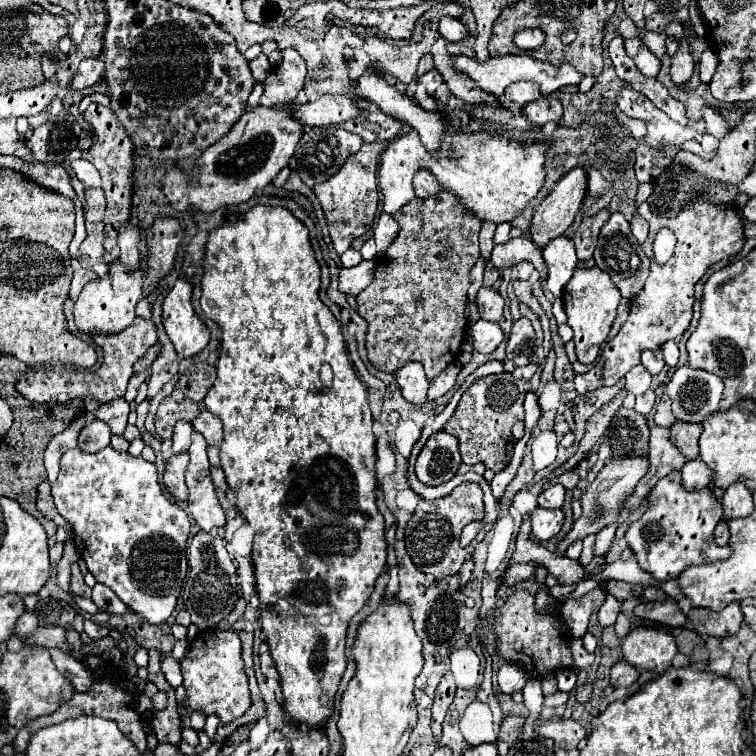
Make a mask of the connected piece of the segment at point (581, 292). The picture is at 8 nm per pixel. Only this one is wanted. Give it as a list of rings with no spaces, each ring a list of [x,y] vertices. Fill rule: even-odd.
[[[578,268],[574,270],[574,276],[570,282],[564,286],[562,292],[562,302],[566,306],[568,314],[568,326],[574,330],[574,344],[576,344],[576,354],[582,364],[592,364],[598,354],[600,346],[608,338],[610,326],[616,318],[616,308],[620,302],[620,290],[616,290],[612,278],[604,274],[600,268]]]

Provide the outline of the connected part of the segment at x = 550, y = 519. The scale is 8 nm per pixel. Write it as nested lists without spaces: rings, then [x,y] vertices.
[[[536,508],[530,516],[532,520],[532,536],[536,540],[550,540],[554,538],[564,522],[562,510],[548,510],[548,508]]]

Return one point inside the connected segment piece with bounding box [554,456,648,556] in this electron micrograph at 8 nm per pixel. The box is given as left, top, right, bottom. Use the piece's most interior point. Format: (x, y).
(619, 477)

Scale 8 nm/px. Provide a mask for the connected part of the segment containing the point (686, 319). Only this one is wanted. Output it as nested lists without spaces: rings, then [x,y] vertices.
[[[696,196],[696,202],[690,202],[684,210],[684,214],[678,214],[676,218],[666,218],[666,216],[656,216],[650,210],[650,204],[644,202],[638,208],[638,214],[646,218],[650,224],[650,234],[648,240],[644,242],[642,250],[646,256],[652,254],[652,242],[662,228],[670,228],[676,234],[676,250],[672,258],[666,264],[656,264],[652,262],[650,266],[650,276],[644,284],[644,290],[632,300],[628,320],[620,328],[620,332],[606,344],[604,352],[588,370],[586,374],[576,374],[574,384],[576,392],[584,394],[590,390],[596,390],[600,386],[612,386],[624,374],[640,364],[640,354],[644,350],[656,350],[660,348],[666,340],[672,340],[674,336],[682,336],[684,330],[688,328],[692,320],[692,304],[694,304],[694,284],[706,274],[706,270],[730,256],[736,256],[742,246],[744,246],[744,228],[740,222],[740,214],[732,206],[718,206],[712,202],[704,202],[702,196]]]

